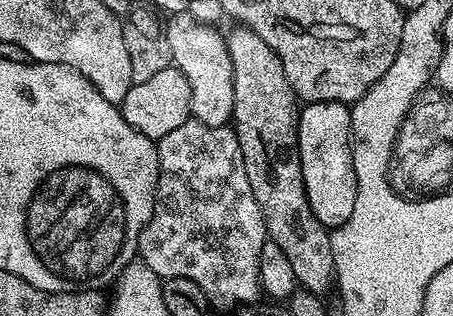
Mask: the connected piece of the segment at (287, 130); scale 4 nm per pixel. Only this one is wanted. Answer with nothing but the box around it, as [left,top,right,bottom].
[225,27,336,298]

